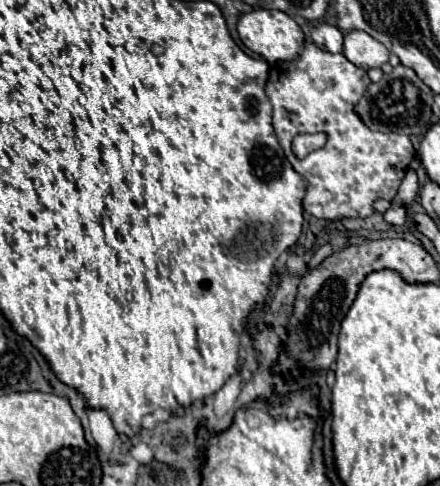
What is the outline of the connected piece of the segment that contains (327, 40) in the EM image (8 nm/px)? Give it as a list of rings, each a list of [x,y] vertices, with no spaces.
[[[320,24],[320,26],[312,28],[312,40],[316,42],[318,48],[322,48],[326,52],[332,52],[332,54],[342,52],[342,40],[344,40],[344,36],[332,24]]]

